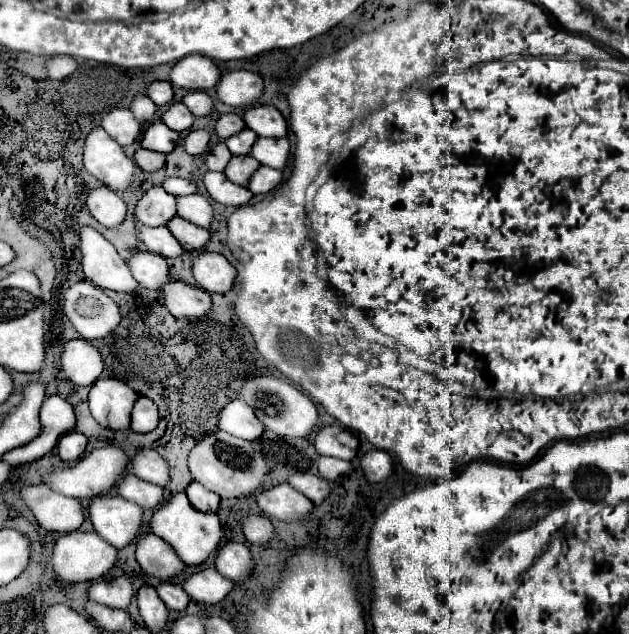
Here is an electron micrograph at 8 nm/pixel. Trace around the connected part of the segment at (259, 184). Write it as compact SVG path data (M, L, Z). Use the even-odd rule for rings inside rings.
M261 167L261 169L251 177L249 191L253 191L253 193L269 193L269 191L273 191L273 189L281 183L281 179L283 179L281 171L271 169L271 167Z

